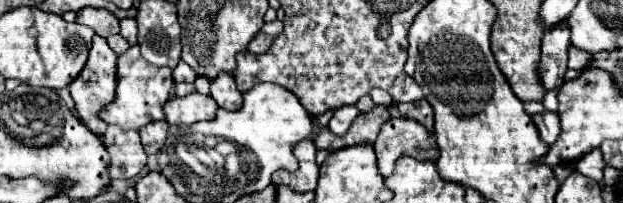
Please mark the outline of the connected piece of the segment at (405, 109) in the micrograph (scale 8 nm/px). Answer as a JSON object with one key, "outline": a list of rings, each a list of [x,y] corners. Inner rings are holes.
{"outline":[[[420,99],[420,101],[414,101],[414,103],[398,103],[398,111],[406,119],[414,119],[414,121],[422,123],[428,129],[428,133],[432,131],[434,113],[432,113],[432,107],[428,105],[426,99]]]}

